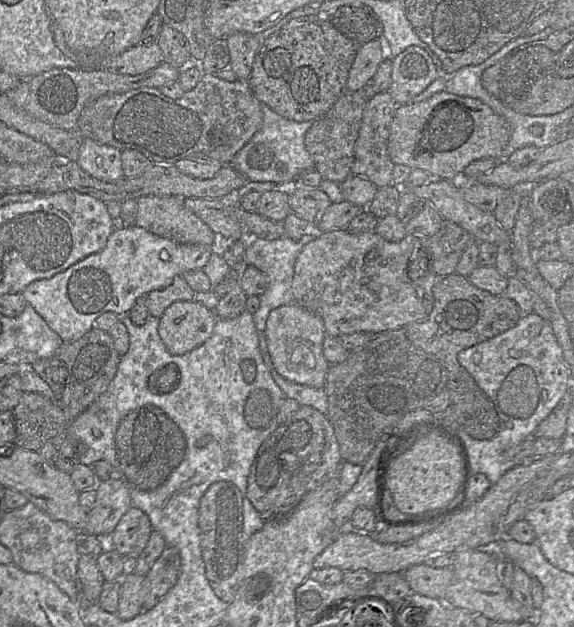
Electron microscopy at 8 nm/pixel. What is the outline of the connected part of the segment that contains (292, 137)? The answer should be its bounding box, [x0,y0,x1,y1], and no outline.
[231,104,315,183]

